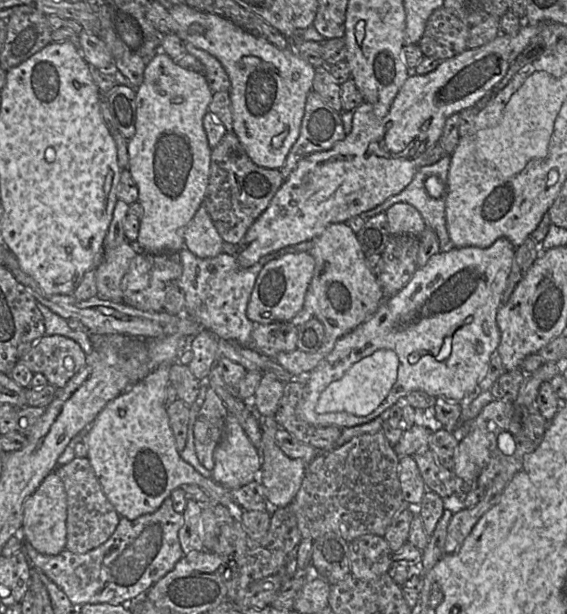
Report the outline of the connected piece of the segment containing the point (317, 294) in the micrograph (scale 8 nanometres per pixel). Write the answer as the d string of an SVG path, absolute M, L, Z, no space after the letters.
M347 223L331 224L314 240L309 253L315 259L315 270L305 296L304 308L323 323L325 335L322 346L315 353L295 349L276 355L275 360L295 376L311 372L331 353L339 338L374 315L384 301L377 275L369 269L357 234Z

